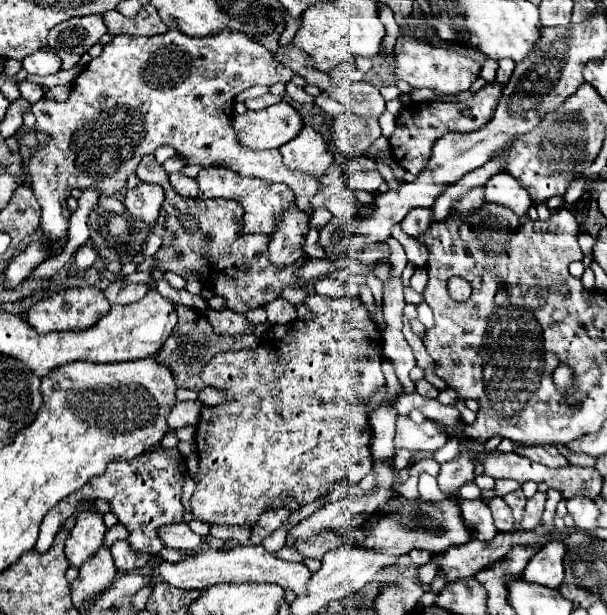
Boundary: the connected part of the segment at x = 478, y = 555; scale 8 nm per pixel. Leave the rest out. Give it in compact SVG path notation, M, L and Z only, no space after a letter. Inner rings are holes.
M540 525L532 531L514 527L510 533L498 533L492 541L473 539L438 553L438 569L444 573L446 581L472 577L480 569L500 561L514 545L538 543L543 533L544 529Z

